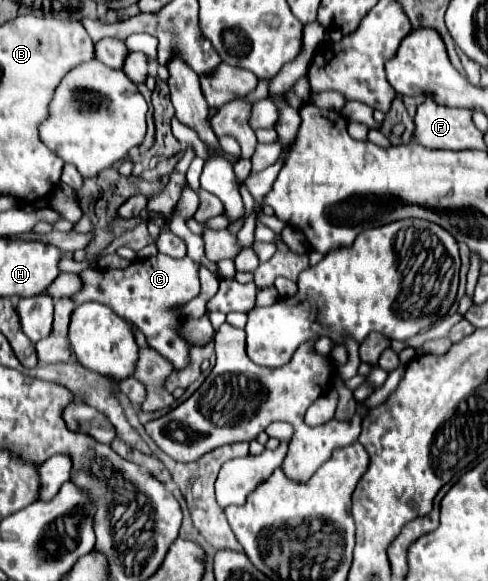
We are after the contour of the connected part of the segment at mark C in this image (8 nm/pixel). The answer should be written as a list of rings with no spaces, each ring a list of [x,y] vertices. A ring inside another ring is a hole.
[[[155,255],[149,259],[137,259],[127,269],[109,269],[109,271],[81,271],[81,279],[85,281],[83,291],[73,295],[75,305],[85,301],[97,301],[109,305],[119,317],[135,323],[147,337],[147,343],[157,349],[163,357],[169,357],[175,369],[181,369],[189,363],[189,345],[177,337],[177,325],[181,325],[181,317],[169,313],[171,307],[183,305],[199,293],[199,265],[191,259],[171,259],[167,255]]]

